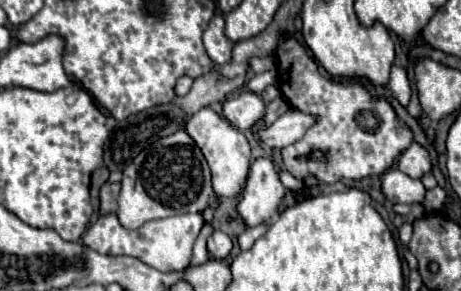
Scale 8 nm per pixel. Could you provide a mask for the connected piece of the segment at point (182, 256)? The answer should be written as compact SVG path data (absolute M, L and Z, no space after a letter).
M108 213L108 215L102 215L94 225L86 229L86 233L82 235L82 241L86 247L102 255L132 255L158 271L170 273L170 271L182 271L188 267L192 257L192 247L202 225L204 225L202 213L184 213L184 215L172 215L158 221L148 221L142 227L128 231L120 225L116 213Z

